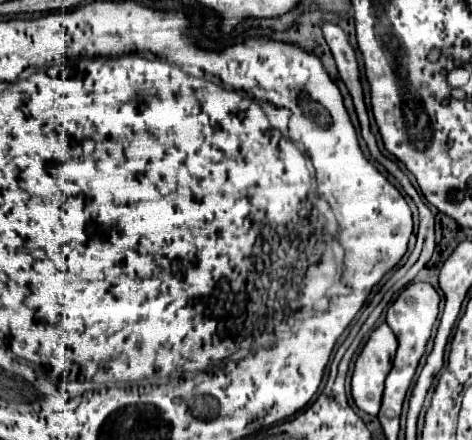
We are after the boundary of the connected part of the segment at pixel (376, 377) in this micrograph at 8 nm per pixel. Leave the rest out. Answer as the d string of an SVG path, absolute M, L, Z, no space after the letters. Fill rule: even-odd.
M382 323L378 325L362 353L356 359L356 369L352 375L352 399L368 415L378 415L382 405L384 379L392 369L396 355L396 335Z

